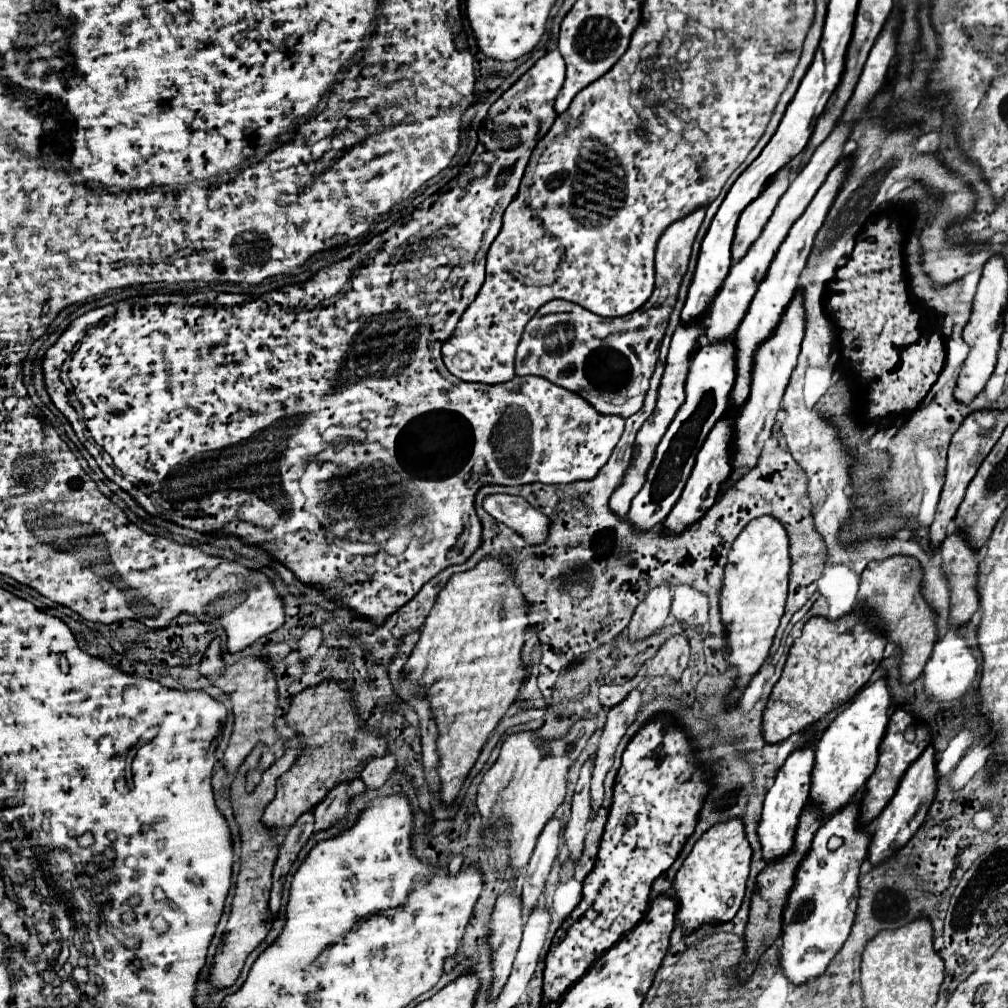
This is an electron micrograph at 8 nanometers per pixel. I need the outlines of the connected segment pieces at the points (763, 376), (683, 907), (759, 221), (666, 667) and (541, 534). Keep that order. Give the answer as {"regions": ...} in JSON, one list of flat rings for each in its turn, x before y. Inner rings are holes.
{"regions":[[[799,288,791,298,789,306,785,308,779,324,771,332,771,336,765,338,755,350,753,372,751,372,751,394,745,406,741,408,741,418,737,418,737,466,739,468,733,472,733,478,739,478,741,474,745,474,749,466,755,466,765,440,771,436,775,414,781,408,785,386,797,364,803,336,805,336,805,296,803,296,803,290]],[[731,818,709,828,693,846,691,854,685,858,683,866,675,876,677,888,677,918,683,926,683,934,697,930,701,924,727,922,731,920,745,896,745,882,749,878,753,850,745,836,745,826,741,818]],[[787,164,773,174,773,178,769,180,769,186,765,186,759,198,753,200,741,212,735,238,733,238,733,246,731,246,731,254,735,260,739,260,745,254,745,250,749,250,749,246,759,238,765,222,773,214,773,208,777,206,779,198,789,188,789,182,791,182,791,166]],[[675,634,661,644,661,648,651,660,643,664,639,676,653,678,667,674,671,678,681,678,683,670,687,668,687,660,689,660,689,642,685,636]],[[489,494,483,500,483,508,495,520,511,526,517,534,525,536,533,544,541,544,549,532,549,520,545,514,529,506,525,498,511,494]]]}

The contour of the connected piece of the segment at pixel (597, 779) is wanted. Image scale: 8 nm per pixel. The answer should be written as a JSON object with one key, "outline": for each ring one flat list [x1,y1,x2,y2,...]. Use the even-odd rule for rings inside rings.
{"outline":[[635,688,635,690,631,690,631,694,627,694,627,698,621,704,609,708,609,712,607,712,607,722,603,728,603,736,599,740,595,768,593,768,593,780,591,780,593,810,597,810,603,802,603,780,605,780,609,768,613,766,613,754,615,754,619,740,623,738,627,726,635,720,639,702,641,702,641,692]]}

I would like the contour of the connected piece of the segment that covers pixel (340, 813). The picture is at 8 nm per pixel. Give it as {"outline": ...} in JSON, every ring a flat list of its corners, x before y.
{"outline":[[361,778,355,780,345,780,339,782,335,788,331,788,325,796,325,800,321,800,315,808,315,832,317,830,325,830,331,824,335,824,337,820,345,818,347,814,347,802,353,794,359,794,365,790,365,784]]}

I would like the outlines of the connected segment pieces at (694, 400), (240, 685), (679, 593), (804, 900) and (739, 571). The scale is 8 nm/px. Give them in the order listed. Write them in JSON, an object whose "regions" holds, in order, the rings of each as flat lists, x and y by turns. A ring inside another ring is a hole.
{"regions":[[[729,336,725,340,715,340,697,350,693,356,689,378,685,382,685,404,677,410,673,422,669,424,663,440,657,446,657,454,653,460,653,466,649,468,647,482,641,488,641,492,633,498,631,510,629,510,629,522,637,524,637,530,649,530,649,526,655,526,657,522,663,522,675,502,679,500,691,470,695,466,695,456,701,450,707,434,715,426,717,418,725,414,729,406,729,394,735,386,737,378,737,346,735,336]],[[215,636,201,660,201,674,205,674,215,686,219,686,223,692,227,692,233,702,235,723,226,749,227,752,223,756,225,770,227,772,237,770,257,742,263,742,267,746,265,754,273,754,277,758,277,754,283,750,285,740,283,738,279,740,279,734,275,728,275,712,279,708,279,696,277,696,275,674,269,668,269,664,263,658,253,658,253,660,243,658,235,664,227,664,221,654,221,638]],[[679,584,673,588,671,612,677,620,683,620,685,624,705,626,709,612,709,596,707,592,695,590,689,584]],[[859,800,849,802,833,816,829,816,817,830,807,858,803,858,797,868,795,884,783,916,783,946,779,950,783,972,793,984,803,984,809,978,817,978,819,974,823,974,831,958,847,940,853,926,859,896,857,880,871,842,869,830,859,830,859,818],[831,836,841,836,845,840,843,846,837,850,829,850,827,840]],[[771,514,751,520,733,542,729,562,725,566,725,582,721,588,721,620,725,622,727,630,725,656,731,666,739,668,737,690,729,696,729,704,735,704,741,698,743,688,749,684,769,654,787,602,789,572,789,534,783,524]]]}

